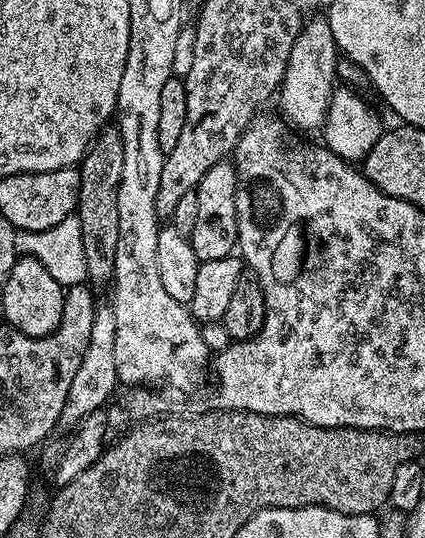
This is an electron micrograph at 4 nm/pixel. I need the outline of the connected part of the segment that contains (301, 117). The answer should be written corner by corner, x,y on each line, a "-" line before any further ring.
312,16
297,35
297,43
293,43
283,84
277,94
277,102
279,101
280,107
283,108
282,116
294,128
296,125
297,128
311,133
314,129
315,132
322,130
327,124
331,94
337,88
340,60
341,54
333,39
333,31
329,27
326,16

